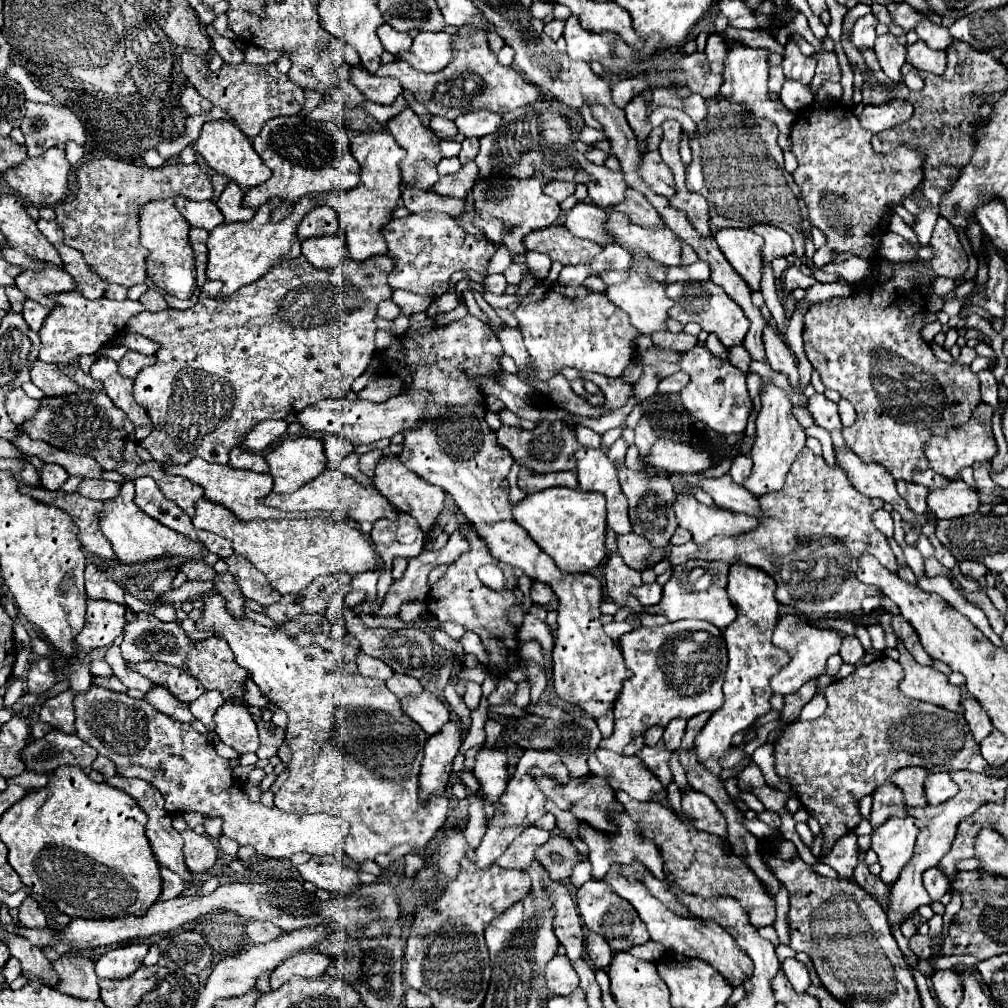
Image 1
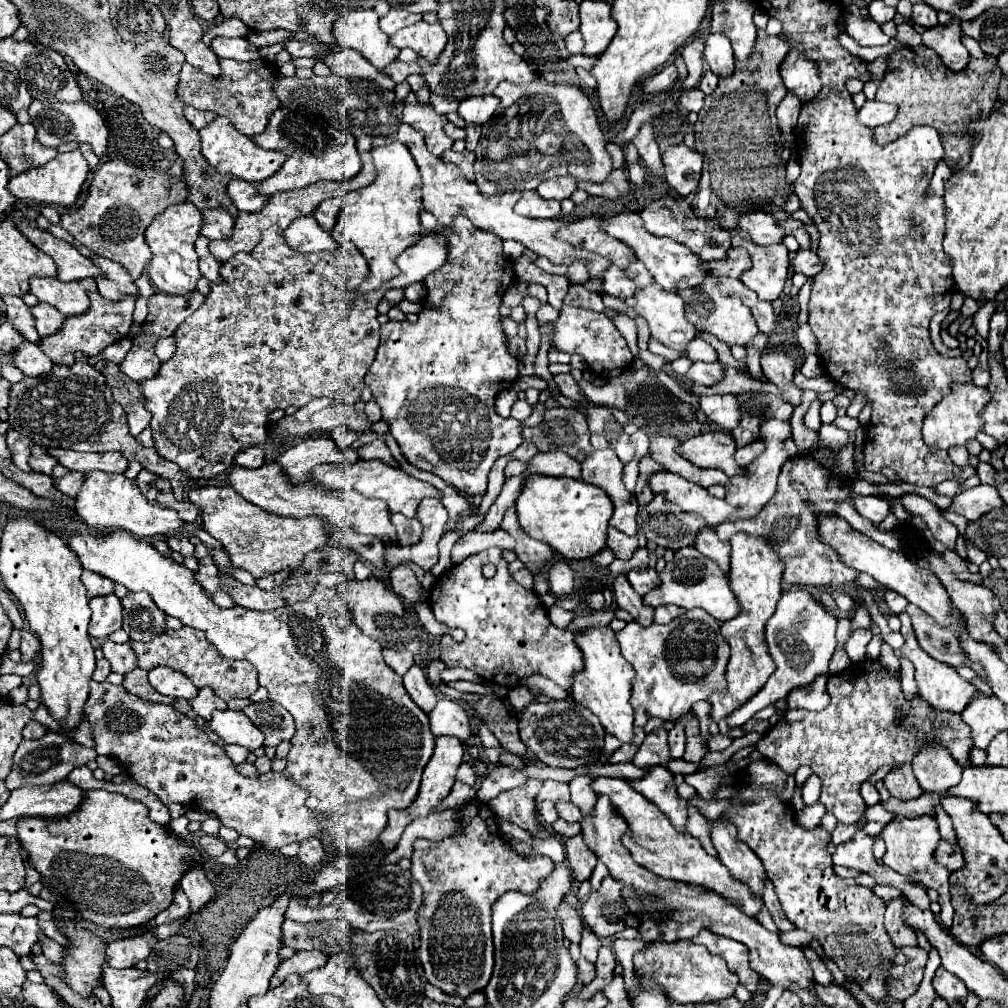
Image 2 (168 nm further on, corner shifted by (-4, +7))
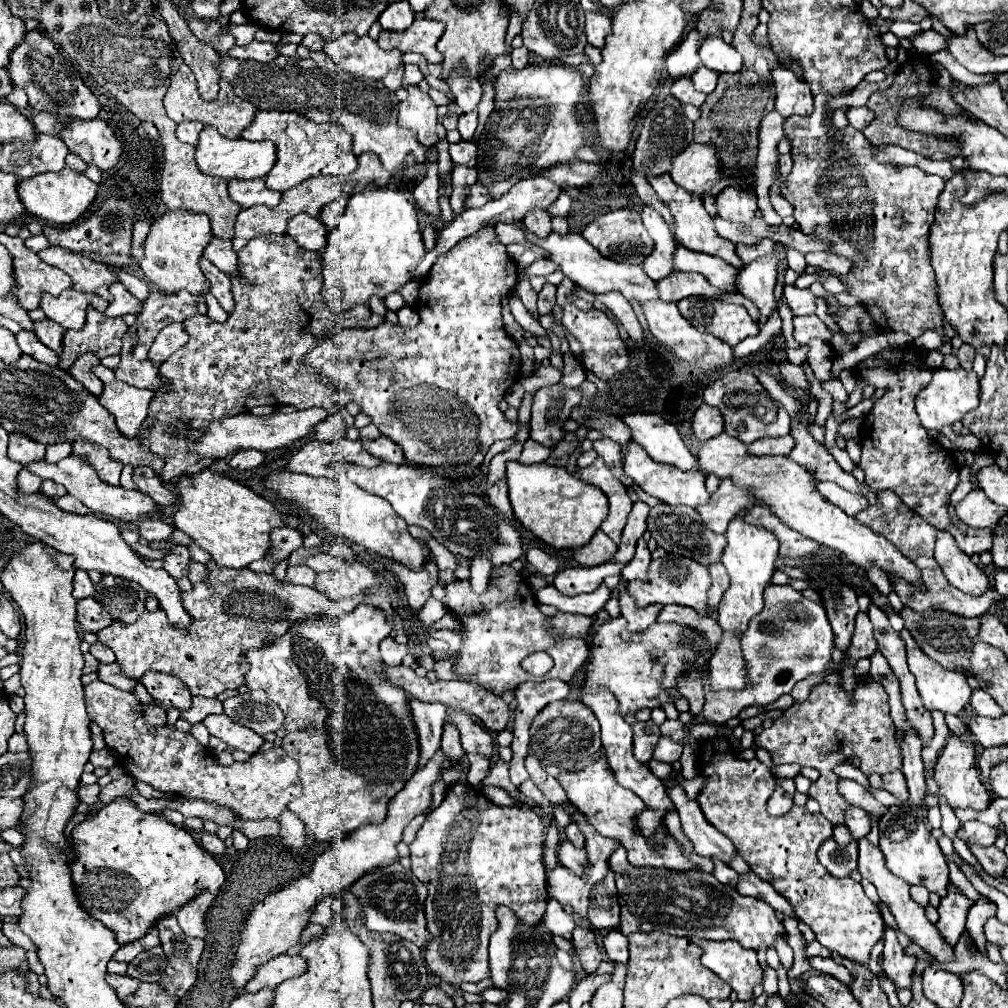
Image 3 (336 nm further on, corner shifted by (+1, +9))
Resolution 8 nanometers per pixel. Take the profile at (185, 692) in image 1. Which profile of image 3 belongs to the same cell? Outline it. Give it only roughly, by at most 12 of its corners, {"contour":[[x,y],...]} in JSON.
{"contour":[[152,671],[140,683],[160,707],[184,711],[190,689],[172,675]]}

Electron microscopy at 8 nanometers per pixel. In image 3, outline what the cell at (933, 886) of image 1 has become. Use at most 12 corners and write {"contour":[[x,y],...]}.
{"contour":[[964,823],[958,833],[968,843],[994,845],[1000,827]]}

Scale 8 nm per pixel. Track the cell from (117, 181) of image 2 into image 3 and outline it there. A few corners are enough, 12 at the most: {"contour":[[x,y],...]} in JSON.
{"contour":[[110,197],[90,217],[46,223],[54,247],[124,267],[132,261],[134,209]]}

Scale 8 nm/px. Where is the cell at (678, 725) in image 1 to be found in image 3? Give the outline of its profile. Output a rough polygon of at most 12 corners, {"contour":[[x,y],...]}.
{"contour":[[662,737],[654,749],[654,759],[674,763],[682,755],[682,745]]}

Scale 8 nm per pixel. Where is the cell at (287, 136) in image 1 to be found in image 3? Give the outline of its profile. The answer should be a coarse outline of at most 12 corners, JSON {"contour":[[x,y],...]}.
{"contour":[[258,111],[242,131],[270,139],[266,187],[356,171],[352,137],[294,111]]}

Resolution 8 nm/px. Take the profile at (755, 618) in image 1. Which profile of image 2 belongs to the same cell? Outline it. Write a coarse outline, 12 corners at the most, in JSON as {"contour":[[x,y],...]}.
{"contour":[[731,537],[731,589],[741,613],[721,625],[731,647],[721,723],[767,683],[775,661],[765,623],[781,597],[775,549]]}

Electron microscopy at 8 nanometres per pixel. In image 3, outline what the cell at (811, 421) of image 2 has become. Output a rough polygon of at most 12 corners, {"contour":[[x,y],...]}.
{"contour":[[838,378],[821,386],[833,401],[846,402],[849,394]]}

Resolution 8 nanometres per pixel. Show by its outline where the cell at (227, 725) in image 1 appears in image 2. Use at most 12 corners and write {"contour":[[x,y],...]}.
{"contour":[[215,711],[211,727],[233,745],[255,751],[263,733],[243,711]]}

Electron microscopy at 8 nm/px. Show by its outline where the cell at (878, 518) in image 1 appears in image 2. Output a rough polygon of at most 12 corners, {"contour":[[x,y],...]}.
{"contour":[[857,495],[859,515],[881,523],[889,505],[881,497]]}

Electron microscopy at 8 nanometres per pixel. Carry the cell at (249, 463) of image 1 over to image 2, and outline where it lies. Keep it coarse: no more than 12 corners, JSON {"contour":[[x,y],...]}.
{"contour":[[247,447],[235,455],[241,467],[257,469],[265,463],[261,447]]}

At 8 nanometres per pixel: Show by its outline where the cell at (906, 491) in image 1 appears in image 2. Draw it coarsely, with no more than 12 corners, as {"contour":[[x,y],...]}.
{"contour":[[957,479],[933,487],[937,495],[955,497],[963,491]]}

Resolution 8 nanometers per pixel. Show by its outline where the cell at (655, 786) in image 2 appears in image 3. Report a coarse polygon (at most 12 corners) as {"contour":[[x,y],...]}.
{"contour":[[680,785],[668,789],[686,837],[702,857],[730,865],[734,843],[706,821]]}

